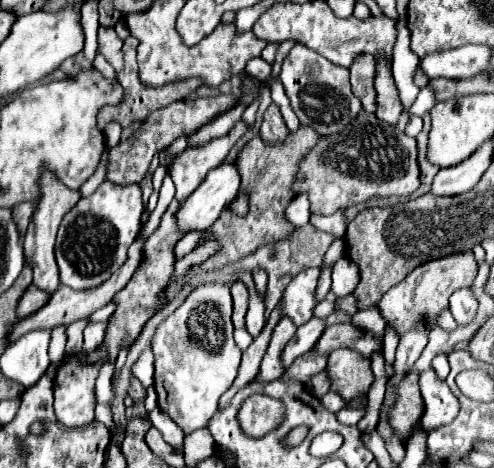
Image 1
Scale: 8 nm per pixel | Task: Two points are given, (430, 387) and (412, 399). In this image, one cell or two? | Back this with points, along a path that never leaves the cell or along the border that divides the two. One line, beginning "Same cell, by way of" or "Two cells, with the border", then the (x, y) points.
Two cells, with the border (420, 373), (420, 392), (424, 397), (425, 404), (425, 412), (422, 416), (422, 419), (420, 420)

